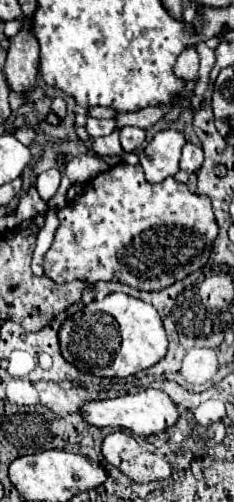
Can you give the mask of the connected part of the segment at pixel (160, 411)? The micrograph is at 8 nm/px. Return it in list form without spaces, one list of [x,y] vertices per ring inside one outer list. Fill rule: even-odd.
[[[142,389],[142,391],[120,395],[120,397],[114,397],[114,399],[86,401],[80,407],[80,415],[86,423],[90,423],[94,427],[122,427],[122,429],[132,431],[134,435],[148,437],[148,435],[156,435],[156,433],[168,429],[170,425],[174,425],[176,419],[178,419],[178,409],[164,391]]]

